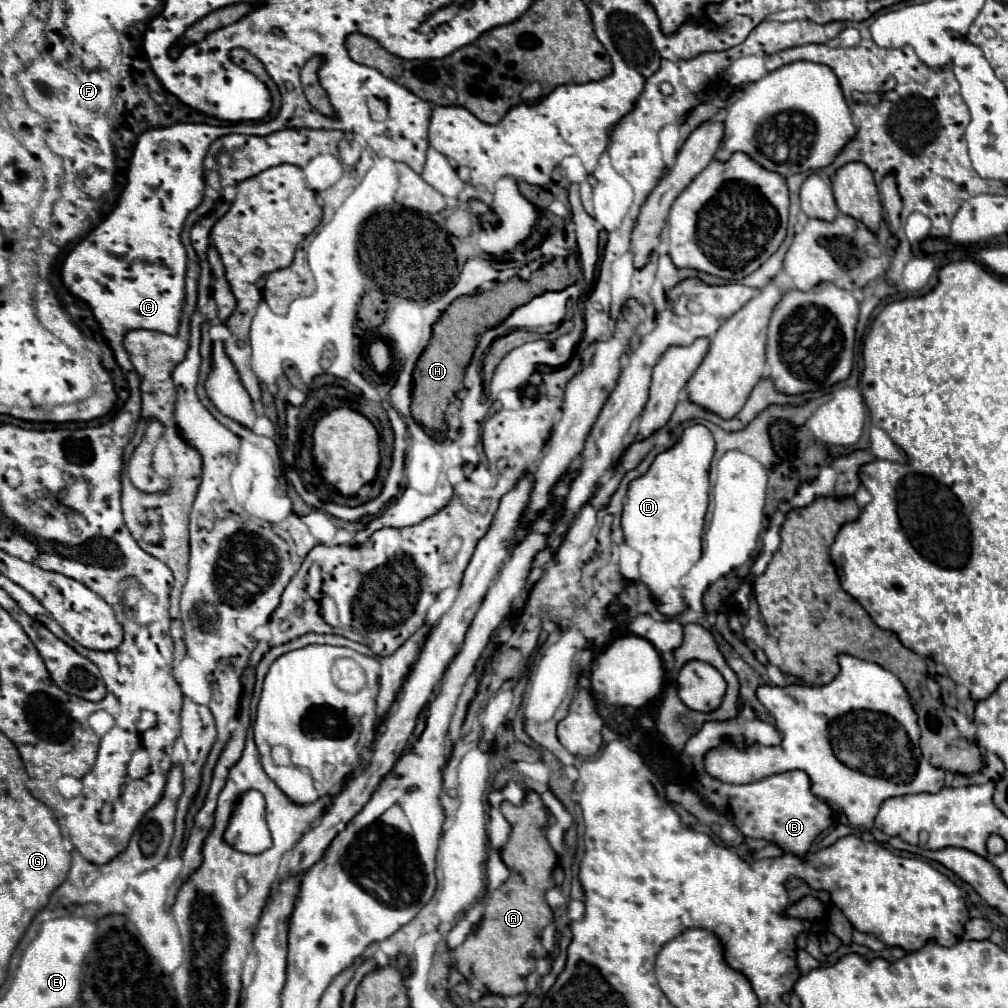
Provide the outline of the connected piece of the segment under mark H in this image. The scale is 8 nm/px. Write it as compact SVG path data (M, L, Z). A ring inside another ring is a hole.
M569 254L563 260L563 268L561 268L561 262L553 262L553 264L559 268L555 268L555 266L543 268L541 266L529 280L511 278L507 282L495 284L491 290L485 290L485 292L475 294L475 296L463 296L463 298L457 298L455 302L449 304L449 308L443 312L441 320L433 326L433 338L431 338L429 346L423 350L421 358L417 360L417 366L413 372L411 414L419 426L423 426L427 430L443 430L445 428L443 412L449 406L449 402L453 400L455 392L463 390L465 368L471 360L477 338L485 330L503 322L503 318L507 318L507 314L511 314L511 310L515 310L515 306L527 304L537 294L547 292L547 290L563 290L571 282L581 280L581 270L577 266L575 254ZM541 274L543 274L543 290L541 290L541 282L539 282Z

